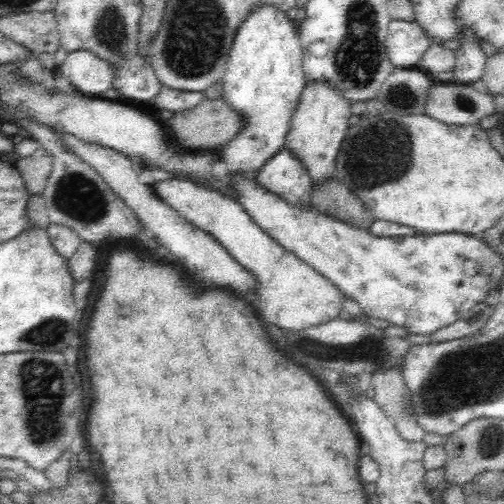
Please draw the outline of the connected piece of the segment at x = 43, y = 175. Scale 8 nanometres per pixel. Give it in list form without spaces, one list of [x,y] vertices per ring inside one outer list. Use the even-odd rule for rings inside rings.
[[[41,146],[38,147],[34,154],[14,163],[30,196],[43,195],[53,168],[51,156]]]

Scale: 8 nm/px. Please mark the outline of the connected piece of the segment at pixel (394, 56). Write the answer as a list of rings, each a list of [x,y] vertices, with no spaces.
[[[392,19],[383,42],[394,68],[409,68],[420,62],[431,41],[424,28],[416,22]]]

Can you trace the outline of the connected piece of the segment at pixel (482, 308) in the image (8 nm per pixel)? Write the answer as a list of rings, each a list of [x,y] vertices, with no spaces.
[[[485,303],[478,304],[457,321],[430,334],[430,341],[440,344],[440,342],[450,342],[463,336],[471,336],[488,322],[493,310],[494,308],[488,307]]]

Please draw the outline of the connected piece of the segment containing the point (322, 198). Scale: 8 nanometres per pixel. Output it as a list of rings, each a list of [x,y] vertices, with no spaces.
[[[335,176],[313,184],[310,206],[365,231],[374,220],[374,216],[366,210],[364,204]]]

